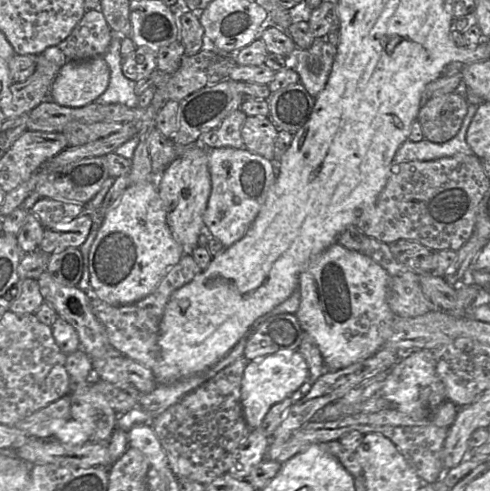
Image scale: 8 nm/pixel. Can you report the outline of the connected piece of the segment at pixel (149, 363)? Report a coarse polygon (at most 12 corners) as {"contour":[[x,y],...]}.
{"contour":[[192,254],[137,302],[92,310],[111,347],[174,383],[162,359],[160,322],[171,295],[201,271]]}

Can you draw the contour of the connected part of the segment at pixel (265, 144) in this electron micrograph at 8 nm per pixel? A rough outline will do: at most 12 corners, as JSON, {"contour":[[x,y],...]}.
{"contour":[[249,116],[245,148],[274,162],[278,130],[270,117]]}

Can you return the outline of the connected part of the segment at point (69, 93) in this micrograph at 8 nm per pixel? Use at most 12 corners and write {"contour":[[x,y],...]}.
{"contour":[[103,57],[65,64],[50,98],[62,107],[94,103],[107,89]]}

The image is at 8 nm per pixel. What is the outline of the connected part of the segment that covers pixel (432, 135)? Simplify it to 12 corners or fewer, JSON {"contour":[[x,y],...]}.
{"contour":[[457,92],[426,99],[417,117],[424,139],[444,143],[468,105]]}

